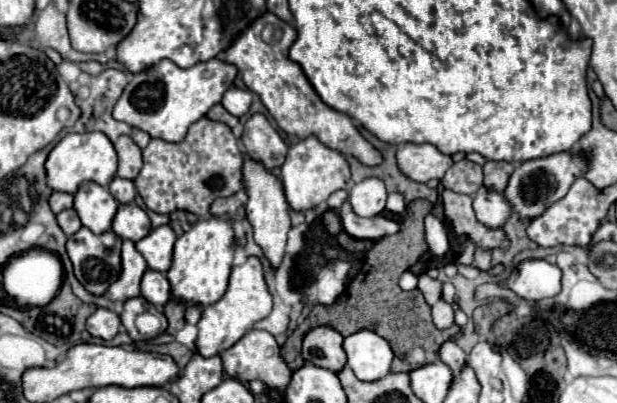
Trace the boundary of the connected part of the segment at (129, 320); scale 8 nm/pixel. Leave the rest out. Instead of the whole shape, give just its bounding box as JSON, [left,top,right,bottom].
[121,297,151,341]

